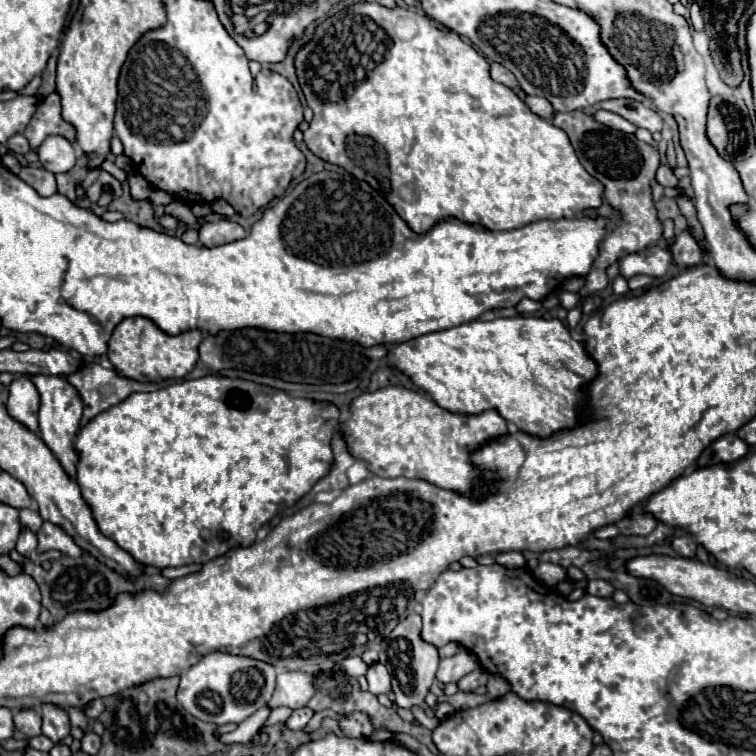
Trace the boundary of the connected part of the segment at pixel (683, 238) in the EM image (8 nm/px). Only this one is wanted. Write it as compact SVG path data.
M687 227L677 239L675 239L675 245L673 245L673 259L677 261L679 267L691 267L691 265L699 265L703 263L703 257L707 253L705 247L699 245L699 241L695 241L693 233L691 233L691 227Z

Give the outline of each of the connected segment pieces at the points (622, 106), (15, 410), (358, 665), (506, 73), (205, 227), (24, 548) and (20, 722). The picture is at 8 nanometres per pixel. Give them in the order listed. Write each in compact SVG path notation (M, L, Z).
M609 99L609 101L599 103L599 107L625 117L627 121L631 121L637 127L649 129L651 133L661 131L661 127L663 127L663 119L659 117L657 111L653 111L645 103L639 103L633 99Z
M17 375L9 385L7 411L13 419L27 425L27 429L37 433L37 413L39 413L39 391L29 375Z
M349 657L343 663L343 669L347 673L347 677L357 677L357 675L365 675L365 671L369 669L369 665L361 659L361 657Z
M491 63L491 77L493 77L497 83L503 83L503 85L507 85L507 87L511 87L511 89L517 87L515 75L513 75L509 69L505 69L501 63Z
M219 219L219 221L205 221L199 229L199 243L205 247L217 247L225 245L237 239L247 237L247 231L229 219Z
M23 529L21 531L21 535L19 535L19 541L17 541L17 547L15 547L21 555L31 555L35 549L37 549L37 537L35 537L35 533L31 531L31 529Z
M15 711L13 713L13 723L25 737L37 737L41 733L39 711Z

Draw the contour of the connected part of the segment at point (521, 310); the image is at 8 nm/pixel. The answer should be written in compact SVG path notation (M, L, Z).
M523 298L515 307L519 314L531 315L540 310L542 304L540 301Z

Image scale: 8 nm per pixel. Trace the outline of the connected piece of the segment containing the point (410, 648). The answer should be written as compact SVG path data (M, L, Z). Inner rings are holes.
M417 613L403 619L391 635L379 645L379 661L389 669L393 679L393 693L395 693L395 705L397 707L421 707L429 717L435 717L435 711L425 703L425 695L429 693L431 683L435 681L435 671L439 665L439 655L433 645L427 645L419 637L421 633L421 617Z

